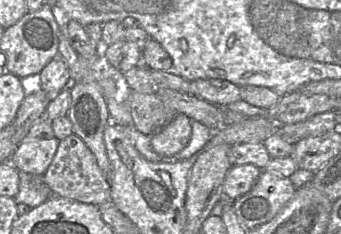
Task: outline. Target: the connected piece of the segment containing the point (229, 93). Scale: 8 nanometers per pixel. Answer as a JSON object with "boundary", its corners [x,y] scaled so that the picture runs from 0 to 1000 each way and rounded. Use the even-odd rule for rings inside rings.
{"boundary":[[[581,338],[560,350],[560,397],[639,457],[707,427],[704,372],[648,338]]]}

